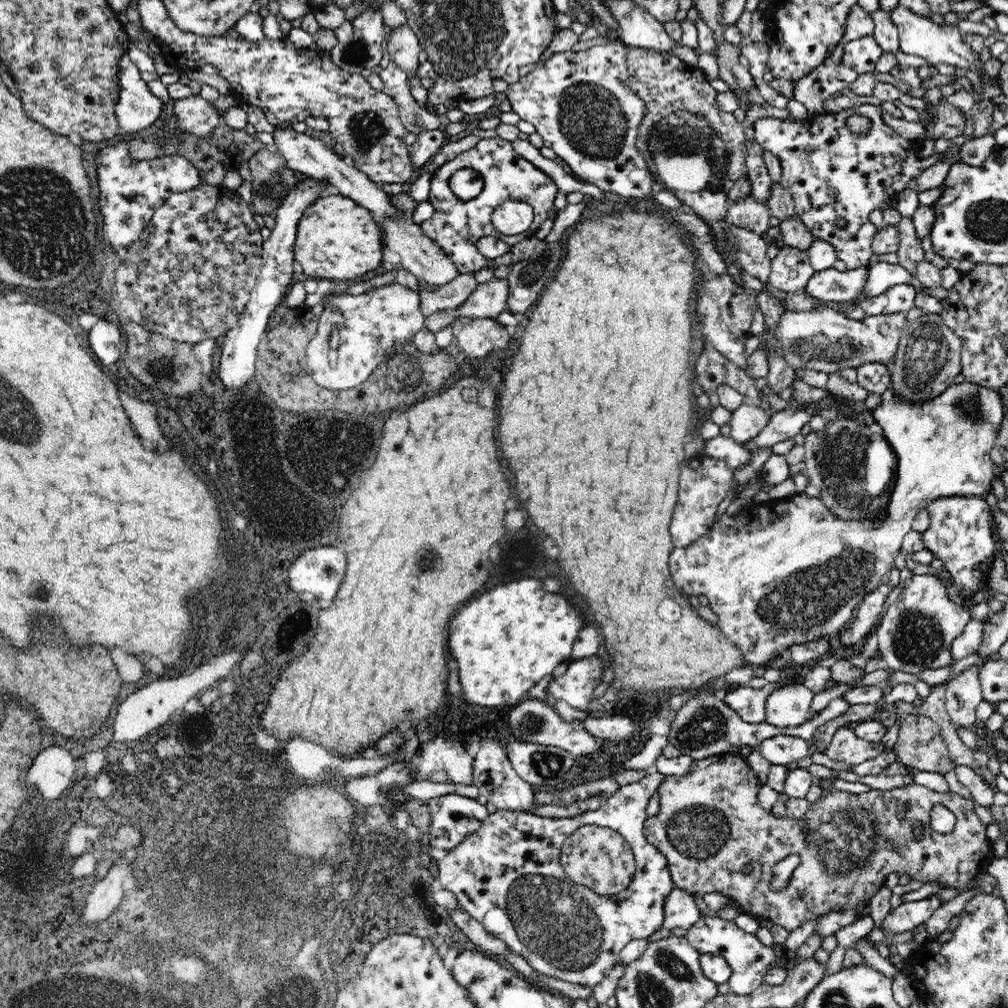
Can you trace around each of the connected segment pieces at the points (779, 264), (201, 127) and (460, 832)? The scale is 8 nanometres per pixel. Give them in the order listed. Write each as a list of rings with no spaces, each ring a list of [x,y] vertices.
[[[780,245],[778,254],[771,260],[769,283],[784,292],[802,292],[814,273],[807,250]]]
[[[192,95],[174,101],[173,112],[186,134],[194,134],[207,139],[211,137],[211,134],[214,134],[214,130],[219,125],[223,124],[214,104],[204,100],[199,95]]]
[[[450,793],[426,801],[431,814],[429,848],[450,850],[477,832],[488,818],[490,805]]]

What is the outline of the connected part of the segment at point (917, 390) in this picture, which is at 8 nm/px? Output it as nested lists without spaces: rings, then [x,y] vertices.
[[[939,314],[920,315],[909,322],[900,333],[900,343],[896,348],[890,371],[890,388],[892,393],[897,394],[897,398],[911,404],[926,404],[944,392],[944,389],[954,382],[954,377],[961,372],[961,340],[944,324]]]

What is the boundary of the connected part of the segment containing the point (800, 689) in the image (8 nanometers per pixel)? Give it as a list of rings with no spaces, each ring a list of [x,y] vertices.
[[[802,684],[775,689],[765,704],[765,721],[769,726],[778,728],[794,728],[804,724],[810,716],[814,696]]]

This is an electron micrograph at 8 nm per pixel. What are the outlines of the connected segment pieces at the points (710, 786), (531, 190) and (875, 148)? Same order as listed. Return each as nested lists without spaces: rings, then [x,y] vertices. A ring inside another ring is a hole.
[[[735,752],[720,753],[703,758],[702,760],[693,760],[690,763],[690,770],[688,770],[686,774],[666,776],[666,780],[662,782],[658,790],[660,795],[659,813],[647,818],[643,830],[647,842],[654,845],[667,858],[674,888],[685,890],[691,894],[697,892],[702,894],[708,894],[709,892],[723,894],[727,896],[731,902],[737,904],[742,913],[752,915],[760,920],[772,920],[774,925],[780,925],[788,929],[788,932],[791,932],[792,930],[796,930],[804,921],[814,920],[820,915],[829,914],[830,912],[844,912],[845,910],[846,912],[847,910],[855,911],[864,903],[870,904],[872,896],[880,890],[881,886],[885,886],[884,881],[890,872],[898,872],[900,875],[907,874],[911,876],[912,879],[920,880],[920,882],[923,883],[939,882],[948,888],[962,890],[966,884],[973,882],[974,878],[976,878],[980,872],[986,870],[986,867],[992,859],[992,843],[986,835],[986,827],[982,825],[980,818],[976,815],[976,811],[974,811],[974,802],[971,799],[964,798],[951,791],[948,791],[946,794],[934,792],[925,786],[914,783],[886,791],[872,789],[860,794],[840,791],[838,789],[826,790],[826,792],[822,794],[822,798],[818,797],[816,801],[810,802],[808,812],[806,812],[804,818],[790,818],[788,816],[778,818],[774,817],[771,812],[766,812],[762,809],[762,806],[758,803],[758,788],[759,780],[756,773],[752,771],[746,758]],[[938,803],[945,805],[945,807],[956,816],[956,826],[954,826],[954,830],[952,830],[950,834],[940,834],[930,827],[930,811]],[[915,823],[922,825],[922,836],[919,839],[912,837],[912,828]],[[792,855],[801,858],[801,863],[793,870],[789,878],[789,883],[780,891],[770,889],[772,868],[774,868],[775,863],[783,861],[785,858],[790,858]]]
[[[499,137],[488,138],[488,140],[477,139],[470,150],[461,152],[456,158],[448,160],[432,173],[430,196],[427,202],[432,204],[435,212],[432,218],[420,225],[420,228],[426,237],[430,237],[452,259],[460,274],[475,273],[482,268],[512,265],[516,260],[511,252],[488,259],[476,249],[476,242],[482,236],[496,236],[508,246],[514,247],[520,241],[534,237],[540,224],[550,218],[548,212],[555,204],[556,194],[559,193],[558,187],[546,173],[528,160],[517,156],[512,149],[512,143]],[[461,168],[472,168],[482,175],[484,183],[482,192],[472,200],[461,200],[449,187],[450,177]],[[508,200],[526,202],[534,209],[532,224],[524,233],[502,236],[492,224],[492,213],[500,204]]]
[[[860,104],[859,106],[848,108],[836,114],[821,112],[803,121],[788,121],[774,118],[772,116],[762,116],[753,124],[756,141],[764,148],[775,154],[781,162],[781,185],[787,193],[792,196],[796,206],[796,214],[804,225],[812,233],[830,243],[836,249],[837,258],[846,263],[848,270],[868,266],[869,258],[873,254],[873,242],[878,229],[868,219],[875,209],[884,210],[895,205],[894,197],[906,189],[906,184],[920,176],[936,159],[946,159],[950,156],[950,164],[962,161],[970,166],[978,168],[998,149],[995,136],[973,137],[964,143],[960,150],[949,151],[938,155],[932,155],[930,159],[925,159],[917,153],[916,146],[910,140],[898,136],[890,126],[882,121],[884,110],[882,106],[872,106],[872,104]],[[852,115],[867,116],[872,121],[872,126],[866,136],[853,134],[847,126],[848,118]],[[838,220],[844,220],[844,226],[838,226]]]

